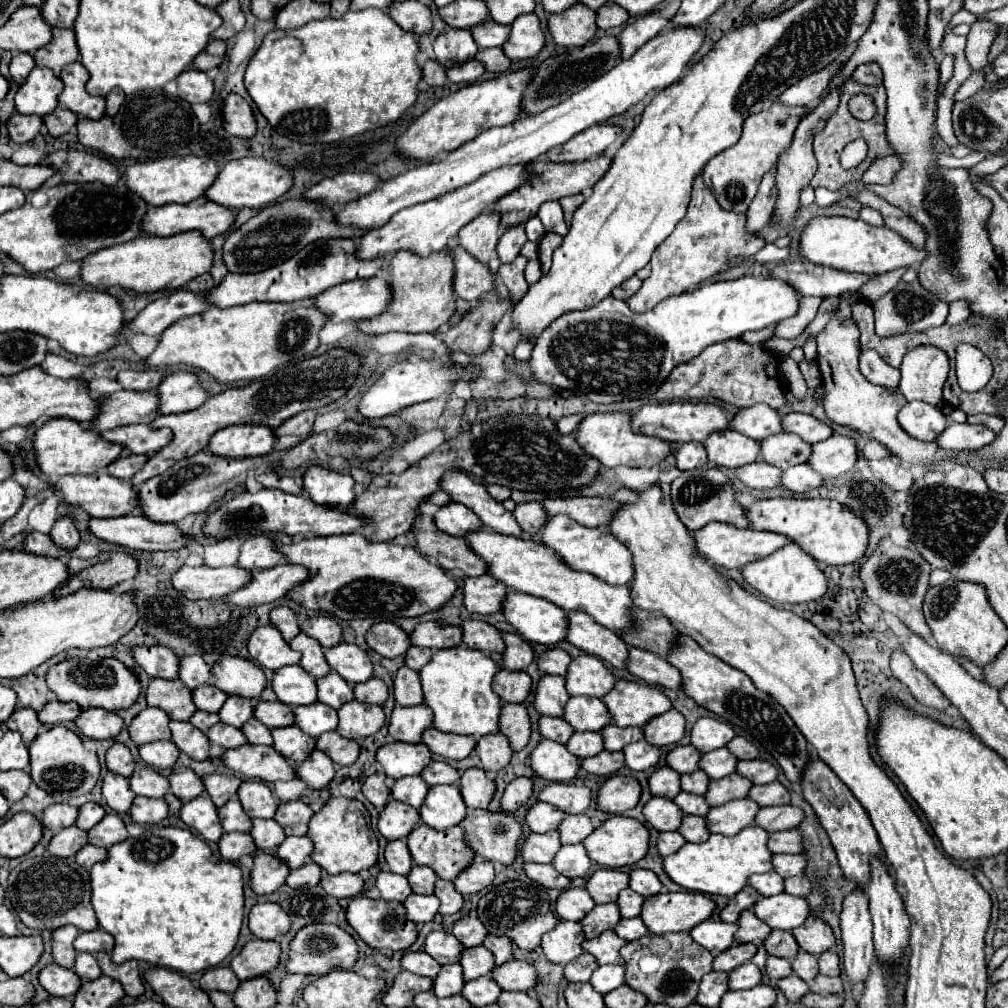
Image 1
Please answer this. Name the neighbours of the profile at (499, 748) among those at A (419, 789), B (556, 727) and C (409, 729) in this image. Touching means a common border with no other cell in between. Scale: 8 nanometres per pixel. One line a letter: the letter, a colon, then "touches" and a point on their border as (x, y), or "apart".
A: apart
B: apart
C: apart

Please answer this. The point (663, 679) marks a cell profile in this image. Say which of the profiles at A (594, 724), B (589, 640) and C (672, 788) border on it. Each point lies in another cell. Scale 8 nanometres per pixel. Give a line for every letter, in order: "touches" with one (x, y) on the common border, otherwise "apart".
A: apart
B: touches (628, 658)
C: apart

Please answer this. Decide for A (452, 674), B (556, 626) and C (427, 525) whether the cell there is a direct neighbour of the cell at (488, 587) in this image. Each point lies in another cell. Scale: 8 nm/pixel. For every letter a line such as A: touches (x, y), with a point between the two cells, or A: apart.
A: apart
B: touches (503, 602)
C: touches (476, 576)

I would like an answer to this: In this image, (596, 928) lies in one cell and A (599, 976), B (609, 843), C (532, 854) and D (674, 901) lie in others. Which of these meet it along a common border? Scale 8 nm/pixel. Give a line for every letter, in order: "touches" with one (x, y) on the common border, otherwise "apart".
A: apart
B: apart
C: apart
D: apart

